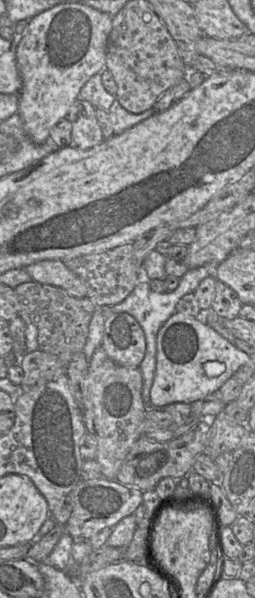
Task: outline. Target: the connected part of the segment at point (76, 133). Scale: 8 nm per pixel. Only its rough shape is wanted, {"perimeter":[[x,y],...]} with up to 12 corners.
{"perimeter":[[77,99],[67,120],[72,145],[87,150],[104,141],[96,108]]}

